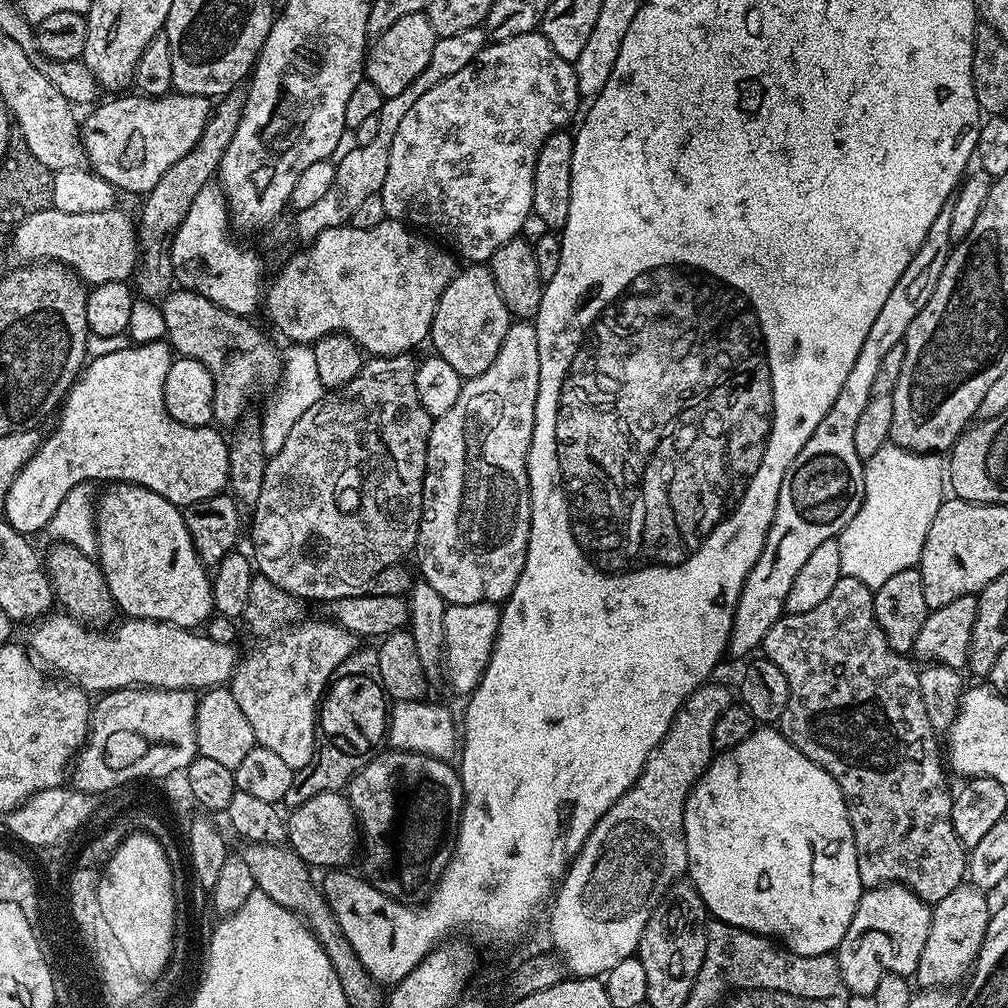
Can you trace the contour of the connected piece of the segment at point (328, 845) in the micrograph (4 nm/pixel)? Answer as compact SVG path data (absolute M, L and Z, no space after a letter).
M319 792L309 800L295 805L292 817L286 820L286 840L291 849L313 869L336 870L356 852L358 844L358 821L347 795L340 792Z

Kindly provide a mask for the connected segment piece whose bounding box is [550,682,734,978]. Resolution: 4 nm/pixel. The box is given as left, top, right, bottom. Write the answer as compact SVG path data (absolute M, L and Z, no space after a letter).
M701 683L699 686L691 689L688 695L683 697L680 708L676 712L676 716L672 720L672 728L665 734L664 741L658 744L656 751L645 764L645 768L641 770L641 774L635 777L632 788L629 788L624 795L616 799L608 811L601 816L600 821L592 828L592 832L584 840L584 845L580 851L576 853L574 859L569 863L567 872L564 873L562 883L559 885L558 891L555 893L554 899L551 901L552 908L552 944L557 948L555 951L562 957L562 964L565 969L568 968L573 977L576 978L600 978L607 974L610 970L614 970L614 966L618 966L618 962L622 962L626 958L637 955L640 947L640 939L642 938L642 930L648 921L648 914L653 907L654 899L648 893L648 888L656 888L660 884L660 875L664 872L664 863L672 860L672 872L676 876L683 877L688 870L688 855L686 854L686 838L684 837L684 807L686 806L686 798L692 792L692 788L696 785L708 765L714 759L714 749L712 747L712 735L714 734L714 722L718 722L718 718L733 703L734 697L727 692L720 684Z

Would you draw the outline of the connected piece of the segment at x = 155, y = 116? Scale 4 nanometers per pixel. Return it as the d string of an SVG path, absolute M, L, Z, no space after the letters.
M171 92L158 97L135 95L116 98L98 108L93 107L82 124L82 141L87 163L94 172L119 191L143 195L151 192L165 172L197 145L211 117L212 102L209 97L188 93Z

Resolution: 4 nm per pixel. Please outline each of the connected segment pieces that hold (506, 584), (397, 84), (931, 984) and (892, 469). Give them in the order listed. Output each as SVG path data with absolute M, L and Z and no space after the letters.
M509 323L508 333L494 358L494 362L482 374L465 379L458 394L457 401L445 413L437 415L428 439L428 466L435 470L440 468L436 481L431 481L430 495L426 500L426 511L420 521L420 572L422 580L428 583L448 604L495 604L507 600L514 590L526 562L526 550L532 526L532 503L528 493L528 451L532 445L532 431L536 425L536 399L538 398L538 378L540 377L540 359L538 358L538 334L535 323Z
M424 12L406 14L371 41L366 52L364 76L378 86L385 98L402 94L402 90L406 90L406 86L410 86L410 82L414 82L414 78L426 70L426 62L430 62L430 54L434 54L438 39L435 26L426 17Z
M962 882L932 908L930 934L926 934L926 946L922 946L914 973L915 979L920 979L921 989L944 990L949 987L947 984L963 981L971 973L988 929L988 899L972 883Z
M889 442L865 461L863 486L862 506L838 537L840 541L838 554L842 558L840 575L858 578L867 588L875 592L886 584L887 579L919 563L930 523L933 522L944 501L942 494L943 488L946 488L944 462L935 453L910 452Z

